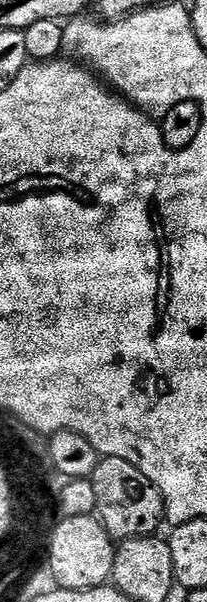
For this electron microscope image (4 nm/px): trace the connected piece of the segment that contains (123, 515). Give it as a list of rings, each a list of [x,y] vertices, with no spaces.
[[[102,457],[98,462],[94,476],[89,478],[96,493],[96,516],[108,535],[115,542],[121,543],[137,537],[153,537],[159,532],[158,528],[164,525],[166,508],[160,491],[128,459]]]

